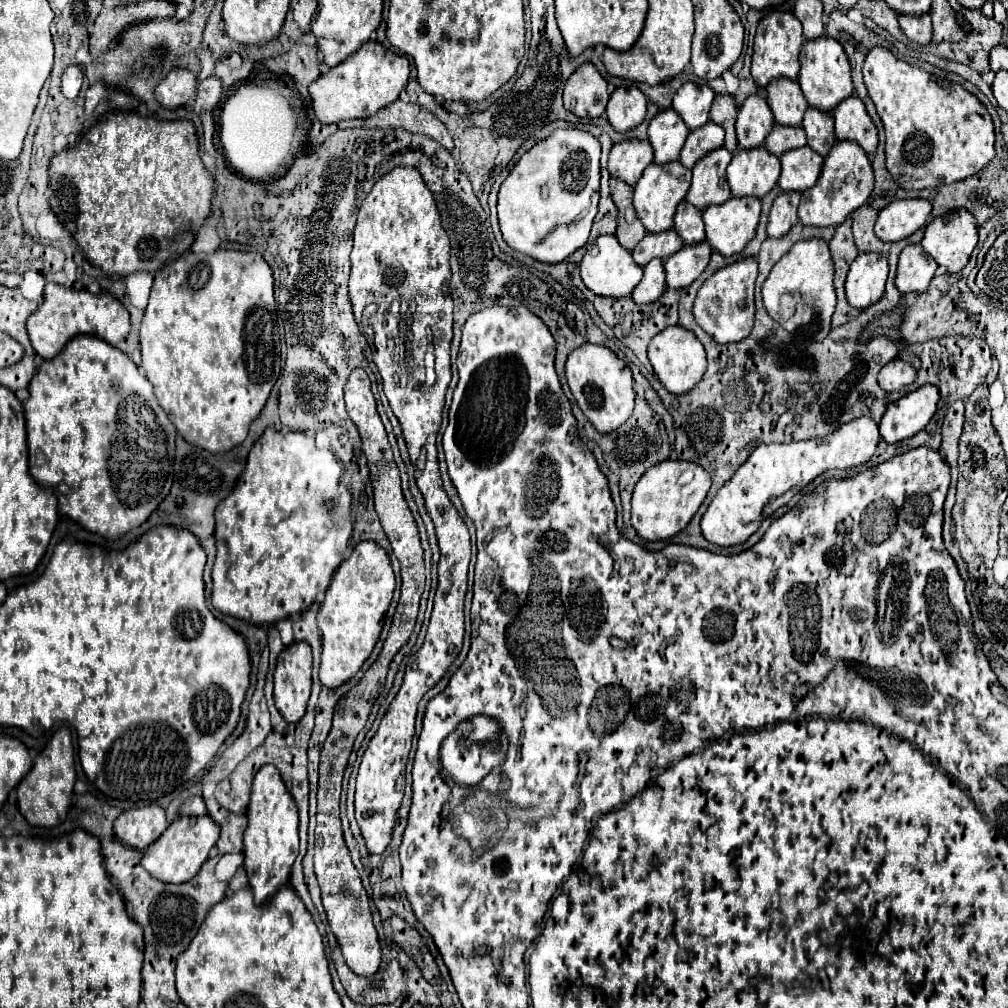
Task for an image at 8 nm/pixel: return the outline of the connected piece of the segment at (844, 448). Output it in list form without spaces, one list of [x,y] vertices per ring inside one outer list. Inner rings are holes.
[[[860,417],[846,425],[842,425],[836,433],[810,439],[810,441],[794,441],[794,443],[770,443],[756,447],[748,461],[734,473],[734,477],[716,493],[708,511],[702,517],[702,535],[720,547],[732,547],[744,543],[764,519],[776,515],[776,511],[790,503],[794,495],[798,495],[806,485],[810,485],[824,471],[844,471],[870,461],[880,443],[878,423]]]

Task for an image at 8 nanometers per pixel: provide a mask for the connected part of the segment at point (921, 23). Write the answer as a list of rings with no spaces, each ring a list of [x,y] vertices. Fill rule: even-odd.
[[[924,13],[920,17],[912,17],[912,15],[900,15],[900,29],[904,31],[904,35],[918,43],[918,45],[930,45],[932,43],[932,21],[930,15]]]

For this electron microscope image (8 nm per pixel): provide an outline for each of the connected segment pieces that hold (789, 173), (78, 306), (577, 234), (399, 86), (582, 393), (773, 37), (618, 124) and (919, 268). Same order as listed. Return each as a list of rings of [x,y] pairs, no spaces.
[[[808,145],[784,153],[780,161],[782,161],[782,173],[778,185],[782,187],[782,191],[800,191],[800,193],[816,183],[824,163],[824,159]]]
[[[48,283],[44,291],[44,303],[28,317],[28,333],[34,351],[42,359],[54,359],[64,349],[66,341],[76,335],[96,335],[110,345],[118,345],[130,333],[130,317],[124,303],[120,303],[120,299],[114,295],[92,295],[86,289]]]
[[[556,129],[550,137],[538,141],[526,151],[510,171],[498,193],[498,221],[504,241],[518,253],[542,263],[560,263],[580,249],[590,235],[598,207],[600,187],[600,143],[594,135],[580,129]]]
[[[368,41],[360,47],[358,53],[348,57],[344,63],[324,71],[310,85],[316,117],[322,123],[340,123],[350,119],[372,117],[380,109],[398,101],[400,93],[406,89],[408,77],[410,77],[410,61],[406,57],[384,49],[376,41]]]
[[[586,343],[580,349],[574,349],[568,355],[566,369],[568,369],[568,385],[578,407],[600,433],[610,433],[620,425],[624,425],[624,421],[628,421],[634,409],[634,397],[636,397],[632,389],[634,385],[632,371],[608,347]]]
[[[774,11],[766,15],[756,29],[754,37],[754,55],[752,55],[752,77],[758,87],[766,87],[776,77],[798,77],[798,53],[804,43],[800,21],[786,11]]]
[[[618,87],[608,101],[606,119],[608,123],[624,133],[638,127],[646,117],[648,99],[638,87]]]
[[[906,245],[900,253],[896,289],[906,293],[924,293],[936,273],[936,261],[922,249],[922,245]]]

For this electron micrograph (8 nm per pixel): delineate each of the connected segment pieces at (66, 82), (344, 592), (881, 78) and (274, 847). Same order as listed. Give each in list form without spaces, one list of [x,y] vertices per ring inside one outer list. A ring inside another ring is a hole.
[[[70,65],[64,75],[62,75],[62,93],[68,97],[68,99],[76,99],[78,97],[78,91],[82,87],[82,79],[84,79],[84,73],[78,65]]]
[[[362,541],[352,555],[340,563],[326,589],[326,599],[318,611],[318,629],[322,633],[320,681],[336,689],[346,683],[370,657],[384,625],[384,615],[394,593],[394,573],[386,551],[374,541]]]
[[[874,47],[862,67],[864,83],[886,131],[886,167],[906,191],[936,189],[978,173],[994,157],[994,125],[986,107],[960,85],[946,89],[918,67]]]
[[[264,765],[256,773],[246,817],[248,827],[244,831],[244,869],[254,891],[254,901],[264,905],[282,885],[288,883],[292,863],[298,855],[298,807],[274,765]]]

